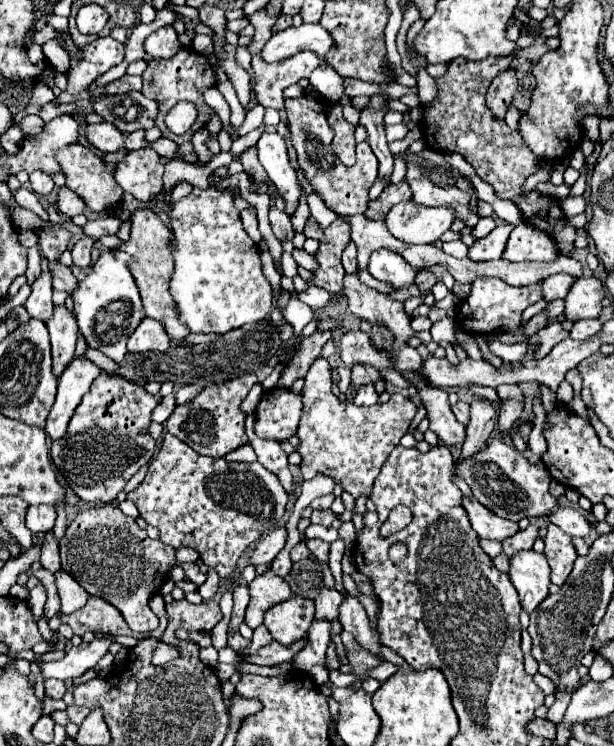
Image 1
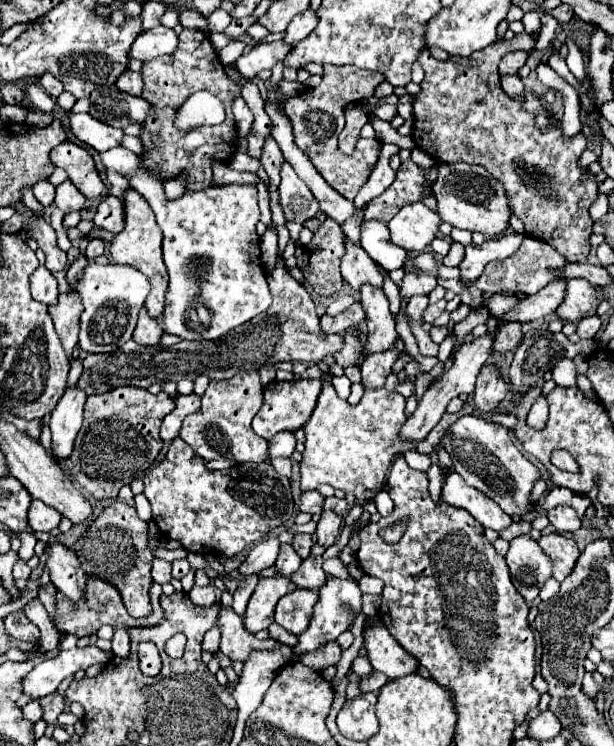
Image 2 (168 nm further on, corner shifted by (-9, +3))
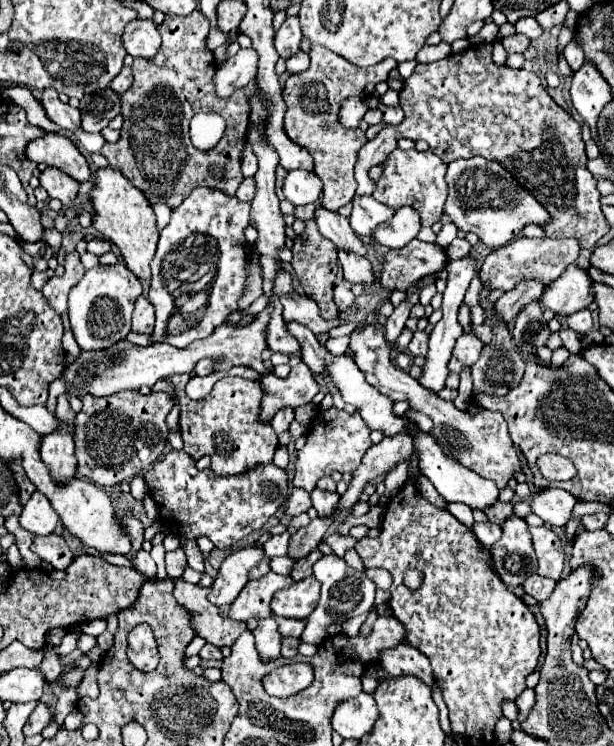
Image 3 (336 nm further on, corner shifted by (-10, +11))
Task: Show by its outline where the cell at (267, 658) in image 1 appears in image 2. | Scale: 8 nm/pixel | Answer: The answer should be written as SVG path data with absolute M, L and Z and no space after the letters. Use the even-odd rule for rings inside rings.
M221 607L221 615L217 619L217 625L221 627L221 647L219 651L227 657L231 657L233 661L247 661L247 657L251 655L251 651L255 649L281 649L285 647L283 643L275 641L275 639L257 639L253 633L247 633L243 619L233 611L233 609L225 609Z

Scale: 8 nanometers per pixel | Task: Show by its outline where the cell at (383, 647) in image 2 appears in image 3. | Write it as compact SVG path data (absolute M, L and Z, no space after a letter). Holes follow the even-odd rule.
M402 643L396 649L390 649L382 655L380 665L388 671L388 675L398 677L398 675L414 675L420 681L424 681L428 687L434 687L434 677L432 677L432 667L430 661L412 645Z

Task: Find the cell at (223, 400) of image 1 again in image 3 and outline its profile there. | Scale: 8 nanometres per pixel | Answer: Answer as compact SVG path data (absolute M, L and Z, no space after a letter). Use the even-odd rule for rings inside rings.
M190 375L166 377L176 390L180 403L180 433L184 439L184 451L192 459L208 455L212 459L210 469L220 475L244 475L258 463L272 463L274 451L278 447L278 437L272 433L270 423L260 421L260 401L262 387L258 381L244 377L224 377L214 383L212 391L200 399L192 401L185 393L185 384Z

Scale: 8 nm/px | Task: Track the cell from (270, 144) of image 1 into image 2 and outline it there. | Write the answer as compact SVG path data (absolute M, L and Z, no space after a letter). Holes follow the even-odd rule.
M283 161L281 165L281 183L277 191L279 191L279 205L283 207L287 221L303 225L319 211L313 193L307 189L305 181L295 173L295 169L287 165L287 161Z

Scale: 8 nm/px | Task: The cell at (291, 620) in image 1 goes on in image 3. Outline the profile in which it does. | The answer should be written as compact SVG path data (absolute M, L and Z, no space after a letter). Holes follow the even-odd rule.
M306 577L274 595L272 613L290 619L306 619L316 609L318 599L320 583L314 577Z

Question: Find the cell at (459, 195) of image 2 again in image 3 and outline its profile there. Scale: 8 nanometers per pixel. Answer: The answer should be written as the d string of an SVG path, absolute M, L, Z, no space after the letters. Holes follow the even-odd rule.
M482 157L456 159L448 165L446 183L448 199L444 213L458 229L478 235L478 239L492 249L498 249L508 241L520 237L526 225L544 227L550 219L548 211L524 187L520 187L520 183L516 183L512 173L508 173L496 161L488 161Z

